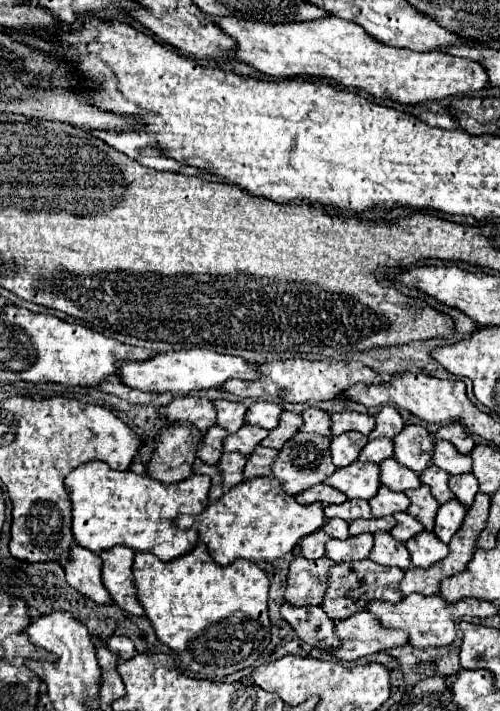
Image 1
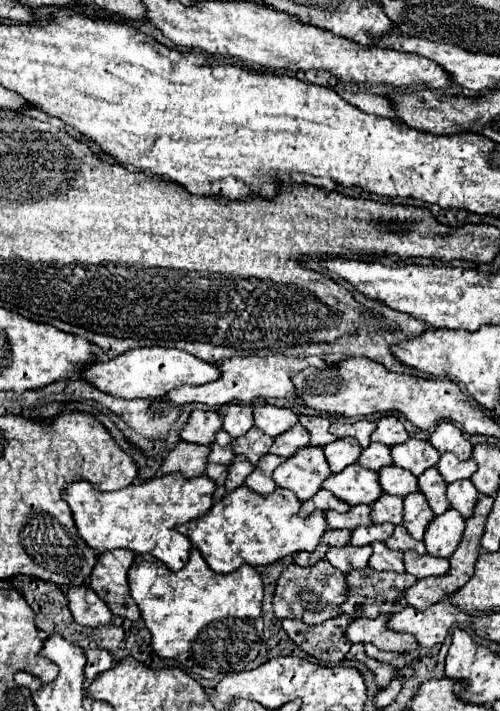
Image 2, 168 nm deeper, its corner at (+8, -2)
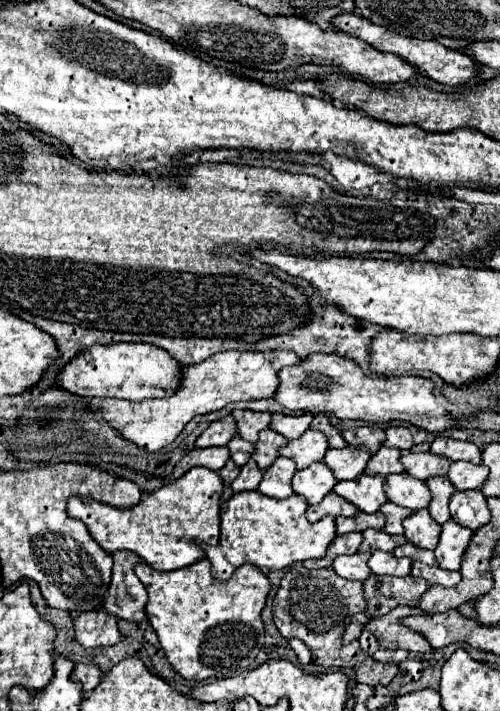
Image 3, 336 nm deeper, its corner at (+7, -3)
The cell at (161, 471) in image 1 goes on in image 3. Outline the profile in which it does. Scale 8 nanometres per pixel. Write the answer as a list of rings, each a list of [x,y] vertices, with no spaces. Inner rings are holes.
[[[208,447],[208,449],[192,449],[188,455],[182,457],[182,461],[176,465],[172,477],[178,479],[192,467],[208,467],[212,471],[220,471],[224,463],[230,459],[228,447]]]

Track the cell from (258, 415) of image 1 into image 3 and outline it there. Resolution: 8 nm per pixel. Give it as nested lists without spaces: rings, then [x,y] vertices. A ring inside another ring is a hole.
[[[304,413],[304,415],[272,415],[270,429],[278,431],[280,435],[284,435],[288,439],[298,439],[304,431],[308,431],[312,419],[314,419],[314,415],[310,415],[310,413]]]

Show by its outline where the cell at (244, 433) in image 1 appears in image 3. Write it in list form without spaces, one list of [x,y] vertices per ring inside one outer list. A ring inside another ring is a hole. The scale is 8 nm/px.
[[[264,429],[264,433],[260,433],[260,439],[256,443],[256,453],[252,455],[252,459],[258,463],[258,467],[262,471],[266,471],[278,457],[278,449],[284,447],[288,443],[286,437],[282,437],[280,433],[272,431],[272,429]]]

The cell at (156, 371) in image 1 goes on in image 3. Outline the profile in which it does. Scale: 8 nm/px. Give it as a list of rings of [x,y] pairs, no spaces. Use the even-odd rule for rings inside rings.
[[[114,343],[114,345],[92,345],[78,353],[64,369],[56,375],[56,387],[80,395],[80,397],[114,397],[126,401],[146,401],[152,397],[168,397],[180,385],[180,365],[168,357],[162,349],[148,343]]]

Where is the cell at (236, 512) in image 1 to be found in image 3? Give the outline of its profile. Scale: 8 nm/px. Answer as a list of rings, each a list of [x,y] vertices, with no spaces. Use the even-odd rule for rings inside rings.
[[[258,491],[232,495],[220,505],[222,523],[218,545],[204,545],[206,557],[212,563],[212,575],[226,581],[244,563],[266,569],[286,569],[292,563],[324,557],[328,545],[336,539],[334,517],[324,517],[318,523],[310,523],[304,515],[306,509],[308,503],[300,495],[292,495],[288,499],[270,499]]]

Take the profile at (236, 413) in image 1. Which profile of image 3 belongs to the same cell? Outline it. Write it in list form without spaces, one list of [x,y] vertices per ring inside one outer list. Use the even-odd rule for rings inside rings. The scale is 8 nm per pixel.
[[[234,411],[238,421],[238,435],[250,443],[256,443],[258,433],[268,429],[272,423],[272,413],[256,413],[256,411]]]

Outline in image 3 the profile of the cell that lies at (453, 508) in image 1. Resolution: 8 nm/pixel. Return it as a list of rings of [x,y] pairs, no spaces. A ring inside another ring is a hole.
[[[448,519],[442,525],[442,535],[440,535],[440,543],[436,547],[436,559],[440,563],[442,569],[448,571],[460,571],[460,563],[462,563],[462,555],[466,553],[466,547],[472,541],[472,529],[464,529],[458,523],[454,523],[452,519]]]

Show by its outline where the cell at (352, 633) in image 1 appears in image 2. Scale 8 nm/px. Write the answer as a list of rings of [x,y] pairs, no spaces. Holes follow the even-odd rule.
[[[377,616],[377,618],[357,618],[347,628],[347,640],[351,644],[373,644],[379,650],[389,652],[409,652],[415,650],[419,644],[411,634],[393,632],[385,626],[389,616]]]

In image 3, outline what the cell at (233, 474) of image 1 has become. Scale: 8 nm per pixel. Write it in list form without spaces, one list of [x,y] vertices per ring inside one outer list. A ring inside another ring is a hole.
[[[250,459],[250,461],[242,467],[240,475],[234,479],[232,489],[234,489],[234,493],[240,493],[240,491],[256,491],[258,485],[260,485],[260,481],[262,481],[262,471],[258,469],[256,461]]]

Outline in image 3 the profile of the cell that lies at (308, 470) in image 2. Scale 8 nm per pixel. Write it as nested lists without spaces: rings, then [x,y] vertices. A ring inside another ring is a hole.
[[[312,463],[292,479],[294,493],[304,495],[310,505],[318,505],[336,483],[336,477],[332,477],[332,471],[324,463]]]

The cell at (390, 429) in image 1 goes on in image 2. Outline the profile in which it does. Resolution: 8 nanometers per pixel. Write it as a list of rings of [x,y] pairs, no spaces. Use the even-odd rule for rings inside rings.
[[[383,416],[377,420],[377,430],[371,434],[371,442],[381,442],[385,446],[395,446],[407,440],[409,434],[395,416]]]

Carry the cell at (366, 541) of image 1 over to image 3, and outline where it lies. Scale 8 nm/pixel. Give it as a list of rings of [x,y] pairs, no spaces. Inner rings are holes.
[[[354,553],[354,555],[342,555],[336,557],[334,561],[334,571],[342,577],[342,579],[350,579],[350,581],[366,581],[372,571],[368,567],[368,559],[370,553]]]

